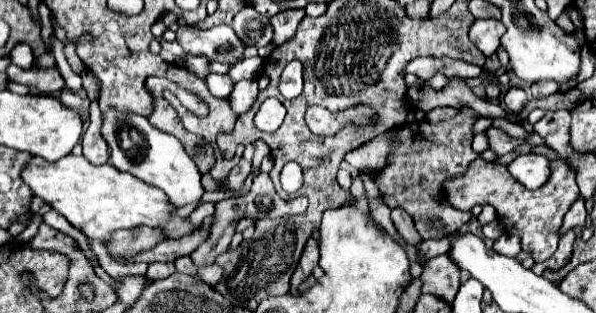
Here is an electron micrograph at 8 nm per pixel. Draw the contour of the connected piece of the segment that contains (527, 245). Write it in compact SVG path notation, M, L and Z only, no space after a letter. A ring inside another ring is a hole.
M558 159L558 161L552 161L552 177L546 185L542 185L540 189L536 191L530 191L526 187L520 187L518 183L516 185L504 185L504 183L490 183L490 165L470 165L470 169L462 175L462 177L454 177L454 181L448 181L446 183L446 197L448 201L456 207L456 209L462 209L462 211L470 211L474 205L492 205L504 225L504 229L510 233L516 233L522 241L522 251L530 251L532 253L532 259L538 263L538 261L546 261L554 251L556 251L556 245L558 245L558 239L560 239L560 233L558 229L562 227L562 219L566 215L566 211L570 209L570 205L576 201L578 197L578 185L576 185L576 177L572 177L572 171L570 167L566 165L564 159Z

